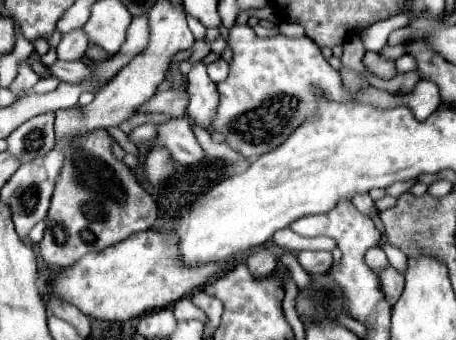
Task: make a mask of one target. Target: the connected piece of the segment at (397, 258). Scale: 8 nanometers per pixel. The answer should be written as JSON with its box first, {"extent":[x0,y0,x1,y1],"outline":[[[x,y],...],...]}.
{"extent":[381,242,407,274],"outline":[[[385,242],[381,248],[383,248],[383,252],[387,254],[389,262],[391,262],[391,264],[401,272],[401,274],[405,274],[405,270],[407,270],[407,256],[405,256],[401,250],[393,248],[389,242]]]}

